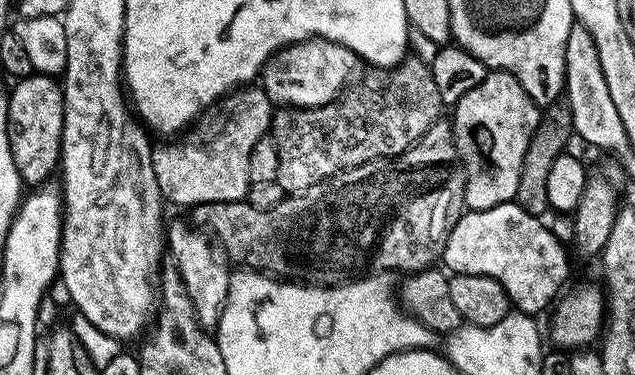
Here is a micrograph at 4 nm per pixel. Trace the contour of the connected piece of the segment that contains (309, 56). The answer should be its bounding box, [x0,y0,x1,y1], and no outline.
[260,37,360,107]

